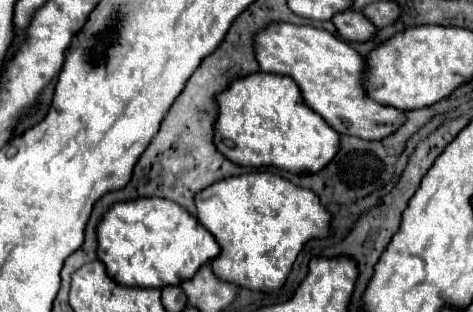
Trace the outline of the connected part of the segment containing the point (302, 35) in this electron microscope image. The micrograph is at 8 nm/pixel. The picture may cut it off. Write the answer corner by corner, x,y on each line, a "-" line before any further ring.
271,23
253,37
253,49
261,71
291,77
299,85
305,103
337,133
369,141
383,139
401,127
403,111
379,105
365,95
361,85
363,57
331,33
291,23

